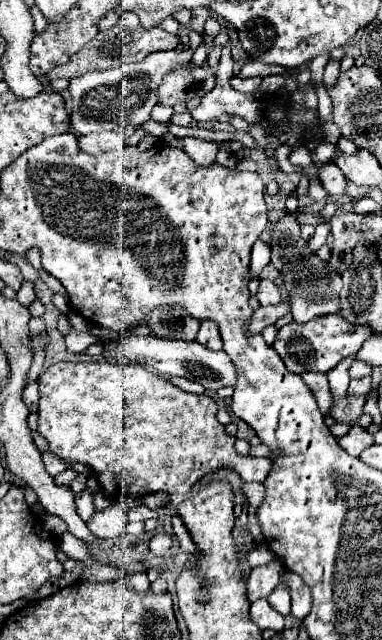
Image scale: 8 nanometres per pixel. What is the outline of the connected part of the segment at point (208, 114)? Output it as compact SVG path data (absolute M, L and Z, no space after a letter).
M229 43L223 47L221 63L217 67L217 85L213 91L209 91L201 103L191 111L193 121L207 123L217 119L219 115L237 115L249 123L257 123L261 119L261 107L259 101L251 95L245 97L243 93L235 91L231 87L231 77L233 77L233 59L231 59L231 47Z

